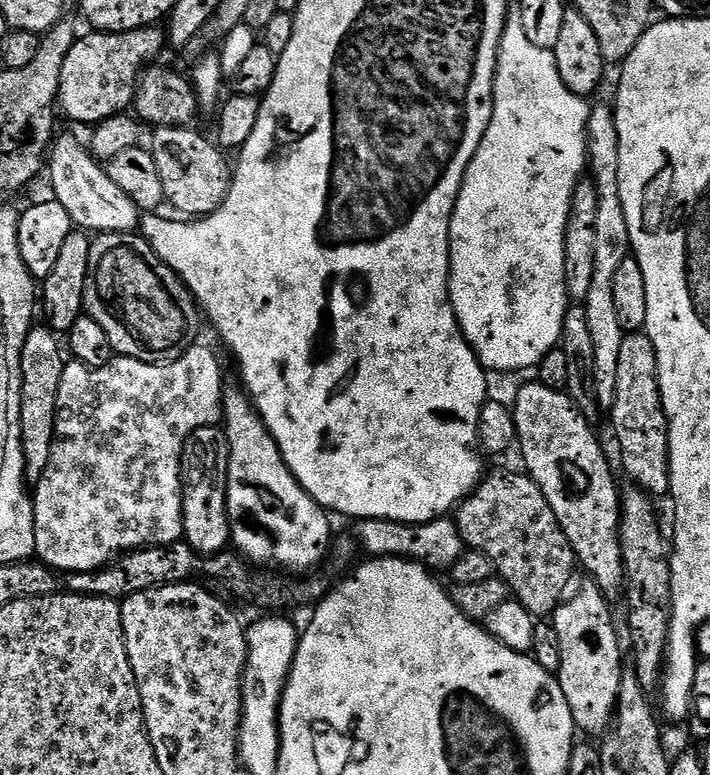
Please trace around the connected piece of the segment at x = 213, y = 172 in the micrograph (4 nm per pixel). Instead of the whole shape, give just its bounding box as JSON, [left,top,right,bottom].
[150,126,230,218]

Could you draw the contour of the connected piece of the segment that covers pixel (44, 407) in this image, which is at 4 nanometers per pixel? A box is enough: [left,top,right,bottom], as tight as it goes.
[19,325,66,482]

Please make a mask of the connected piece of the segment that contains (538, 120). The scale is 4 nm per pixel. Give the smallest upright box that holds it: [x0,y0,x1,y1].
[448,30,590,373]

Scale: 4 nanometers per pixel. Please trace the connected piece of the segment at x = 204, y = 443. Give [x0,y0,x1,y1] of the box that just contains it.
[182,426,230,558]

